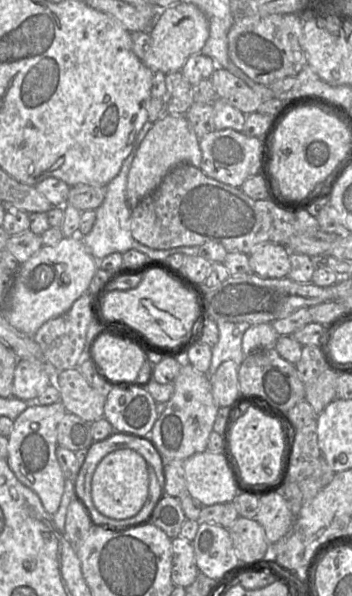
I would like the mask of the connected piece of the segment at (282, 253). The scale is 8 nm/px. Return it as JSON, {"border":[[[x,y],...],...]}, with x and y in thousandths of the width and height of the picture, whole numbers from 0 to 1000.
{"border":[[[767,406],[702,428],[719,458],[744,466],[807,466],[827,451],[824,424],[813,413]]]}

